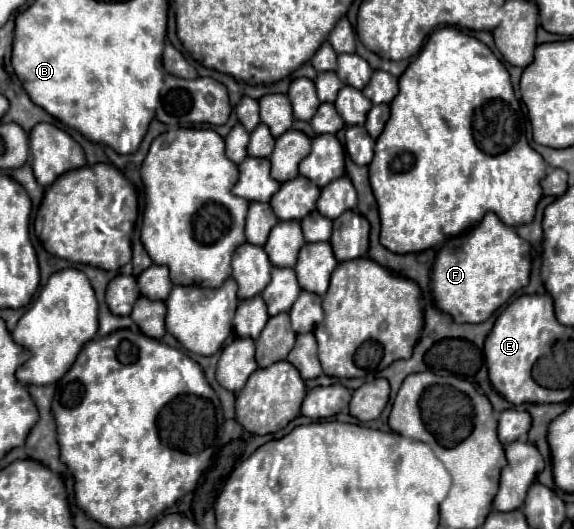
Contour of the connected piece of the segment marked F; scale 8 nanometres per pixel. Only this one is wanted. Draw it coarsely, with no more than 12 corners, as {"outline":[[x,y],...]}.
{"outline":[[498,215],[452,237],[432,293],[482,323],[528,285],[530,245]]}

